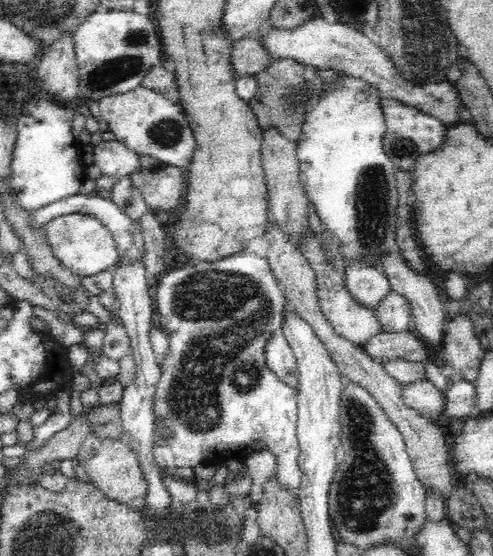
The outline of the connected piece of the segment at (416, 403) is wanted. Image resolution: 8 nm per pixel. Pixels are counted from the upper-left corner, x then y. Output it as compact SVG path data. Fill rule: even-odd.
M426 377L401 385L399 393L404 404L420 415L432 419L434 423L441 418L445 391L438 390L436 384Z

